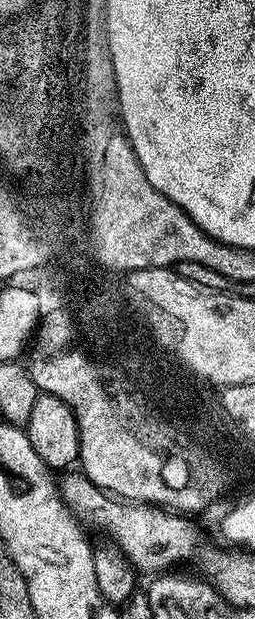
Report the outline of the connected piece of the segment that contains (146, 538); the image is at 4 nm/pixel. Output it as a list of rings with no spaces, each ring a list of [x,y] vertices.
[[[77,472],[77,474],[73,474],[69,477],[67,477],[64,482],[62,480],[61,482],[61,491],[62,491],[62,497],[65,500],[65,505],[69,507],[69,509],[72,511],[73,515],[79,522],[81,522],[82,525],[85,525],[86,527],[89,526],[98,526],[98,528],[109,534],[112,538],[112,543],[117,546],[118,550],[122,554],[125,555],[126,558],[128,558],[129,562],[131,565],[133,565],[134,568],[136,568],[138,571],[144,572],[144,570],[161,570],[157,572],[165,572],[168,570],[165,570],[168,568],[168,566],[173,566],[176,564],[177,561],[180,560],[180,558],[191,558],[193,557],[198,548],[199,548],[199,530],[198,528],[191,522],[188,517],[181,518],[179,516],[175,516],[173,514],[169,514],[165,512],[163,509],[164,507],[155,505],[155,504],[150,504],[150,503],[127,503],[123,500],[116,500],[114,497],[111,497],[110,495],[105,494],[104,491],[98,489],[96,485],[92,481],[90,481],[89,478],[86,478],[85,475],[82,473]]]

